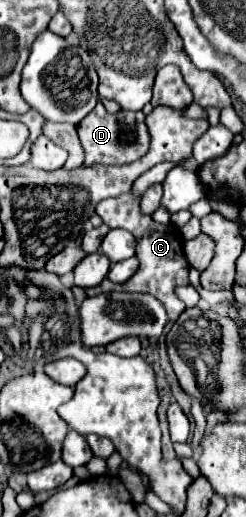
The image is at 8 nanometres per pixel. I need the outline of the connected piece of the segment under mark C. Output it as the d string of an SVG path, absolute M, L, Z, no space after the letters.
M125 193L123 197L113 197L113 199L103 199L99 205L97 205L97 215L103 219L103 223L107 227L121 227L121 229L127 229L131 231L135 237L137 237L137 257L139 257L139 271L125 283L117 285L117 283L111 283L108 278L105 278L102 283L96 287L85 289L87 295L97 295L97 293L111 293L114 291L137 291L137 293L151 293L153 297L157 297L167 313L169 313L169 319L175 321L183 311L185 311L185 305L183 301L175 295L175 287L177 285L187 285L189 283L189 265L185 261L185 255L183 255L183 239L179 235L179 231L173 227L173 225L159 225L155 223L149 215L143 215L139 211L139 199L133 197L133 193Z

